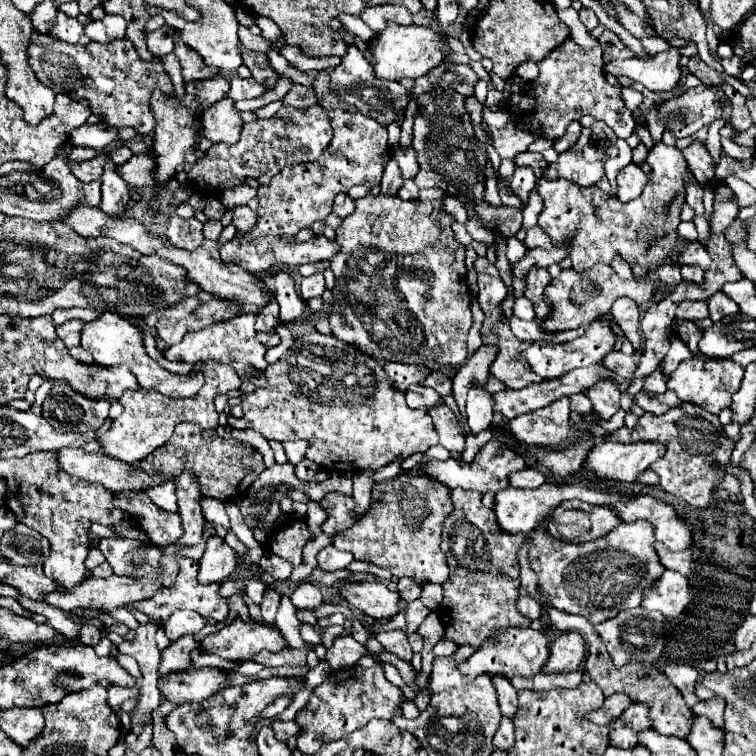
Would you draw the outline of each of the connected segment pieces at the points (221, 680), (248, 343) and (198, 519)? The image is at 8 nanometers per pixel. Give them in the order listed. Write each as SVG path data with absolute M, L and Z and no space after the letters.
M188 668L184 674L168 674L168 678L158 678L158 688L160 694L172 704L196 704L224 690L234 672L236 668Z
M240 314L228 322L218 322L218 324L212 324L200 332L188 332L183 337L183 341L180 344L174 344L166 350L166 358L172 360L172 362L188 362L188 364L198 364L198 362L204 362L204 360L218 360L218 362L224 362L224 364L230 364L234 366L236 374L240 376L242 382L252 382L254 386L258 388L264 388L266 386L266 376L264 376L264 370L268 366L266 362L266 346L262 346L256 338L256 330L254 330L254 322L256 322L256 316L254 314Z
M182 472L176 478L176 496L178 496L178 514L182 518L182 526L184 526L184 534L178 540L180 544L192 546L198 544L202 540L202 532L204 532L204 514L200 508L200 484L198 478L192 472Z

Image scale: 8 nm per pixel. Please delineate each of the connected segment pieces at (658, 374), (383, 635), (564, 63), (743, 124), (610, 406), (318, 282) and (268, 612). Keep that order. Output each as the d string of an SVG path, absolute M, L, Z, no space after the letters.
M658 368L656 372L652 372L650 376L646 376L646 384L644 384L644 392L650 392L650 394L662 394L666 392L666 376L664 372Z
M394 630L394 632L378 632L376 640L392 654L396 654L398 658L410 662L412 658L412 648L408 644L408 638L402 630Z
M568 38L564 46L558 46L556 50L552 50L552 54L548 54L548 58L544 58L544 62L540 62L538 78L524 86L524 96L534 100L532 110L522 109L521 105L511 107L510 124L514 124L518 130L532 132L534 141L538 138L556 140L566 132L572 120L580 120L584 114L590 114L596 120L606 122L618 138L628 138L634 132L632 112L624 106L620 88L606 82L602 66L604 60L600 46L584 50Z
M722 84L722 90L724 94L730 98L730 104L732 104L732 116L730 116L730 124L736 128L736 130L746 130L748 126L752 126L752 120L750 120L750 112L746 108L746 98L742 94L738 94L732 86L728 84Z
M610 380L598 382L594 388L590 388L586 392L586 396L590 398L596 414L602 420L610 420L620 410L620 392Z
M312 274L308 278L302 278L302 286L300 286L300 294L304 300L310 300L314 296L322 296L324 292L324 278L318 278L318 274Z
M266 588L266 590L264 590L264 600L262 600L260 608L262 608L262 620L264 620L268 626L274 624L274 616L276 616L278 604L280 604L280 594L278 594L274 588Z

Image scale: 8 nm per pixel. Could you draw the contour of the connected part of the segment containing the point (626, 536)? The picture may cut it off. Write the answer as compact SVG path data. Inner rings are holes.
M644 520L634 524L622 522L604 538L584 544L556 540L546 528L536 528L532 534L528 534L528 538L532 542L528 560L532 562L532 570L538 574L540 594L544 594L546 606L566 614L584 616L594 626L610 620L620 610L640 606L644 590L654 586L656 578L660 578L664 572L660 558L656 558L652 524Z

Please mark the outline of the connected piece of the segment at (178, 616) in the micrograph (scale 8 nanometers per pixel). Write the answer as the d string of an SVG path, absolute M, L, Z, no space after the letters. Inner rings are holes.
M176 610L168 622L164 622L164 632L168 636L168 640L178 640L184 634L196 634L198 630L202 630L206 626L204 618L200 618L200 614L192 614L188 610Z

